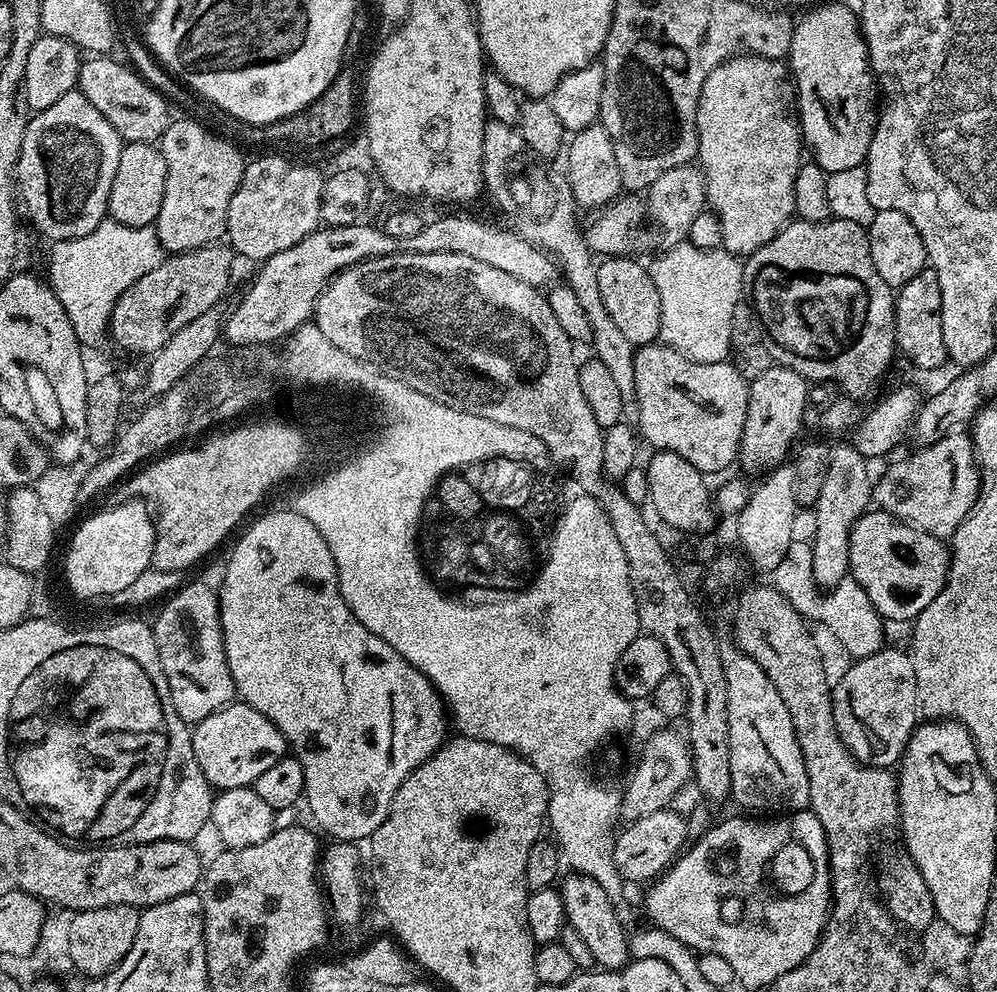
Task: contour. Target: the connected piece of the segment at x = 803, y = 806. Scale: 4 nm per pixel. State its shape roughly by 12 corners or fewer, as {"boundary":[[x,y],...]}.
{"boundary":[[739,648],[726,673],[731,799],[805,811],[809,774],[782,696]]}

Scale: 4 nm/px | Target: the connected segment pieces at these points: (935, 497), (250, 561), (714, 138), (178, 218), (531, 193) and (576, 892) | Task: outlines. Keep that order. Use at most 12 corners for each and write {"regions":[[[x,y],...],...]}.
{"regions":[[[953,430],[874,480],[875,507],[951,538],[974,506],[972,437]],[[294,510],[219,585],[243,703],[333,841],[445,744],[443,696],[346,606]],[[741,54],[698,98],[698,167],[741,258],[793,219],[784,60]],[[193,118],[158,147],[165,253],[217,243],[246,160]],[[489,119],[484,192],[548,253],[590,321],[595,359],[636,426],[633,344],[598,291],[598,260],[563,171]],[[594,878],[559,881],[567,927],[597,969],[630,963],[629,933]]]}

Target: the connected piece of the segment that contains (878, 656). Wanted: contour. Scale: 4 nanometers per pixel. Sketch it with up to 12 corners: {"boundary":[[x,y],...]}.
{"boundary":[[885,646],[832,688],[834,726],[869,768],[918,727],[914,662]]}

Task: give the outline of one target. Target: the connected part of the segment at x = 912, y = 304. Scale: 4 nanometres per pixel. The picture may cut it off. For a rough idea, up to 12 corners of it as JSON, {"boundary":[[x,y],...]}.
{"boundary":[[926,266],[896,293],[896,346],[916,368],[949,363],[942,290]]}

